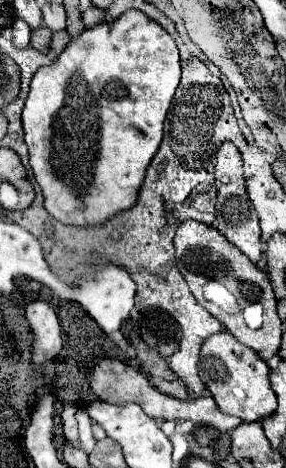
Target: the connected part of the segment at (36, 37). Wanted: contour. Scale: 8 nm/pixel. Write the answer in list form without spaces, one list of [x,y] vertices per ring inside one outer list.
[[[42,26],[42,28],[38,28],[38,30],[32,32],[30,46],[38,48],[40,52],[48,52],[50,50],[50,38],[52,38],[52,32],[46,26]]]

